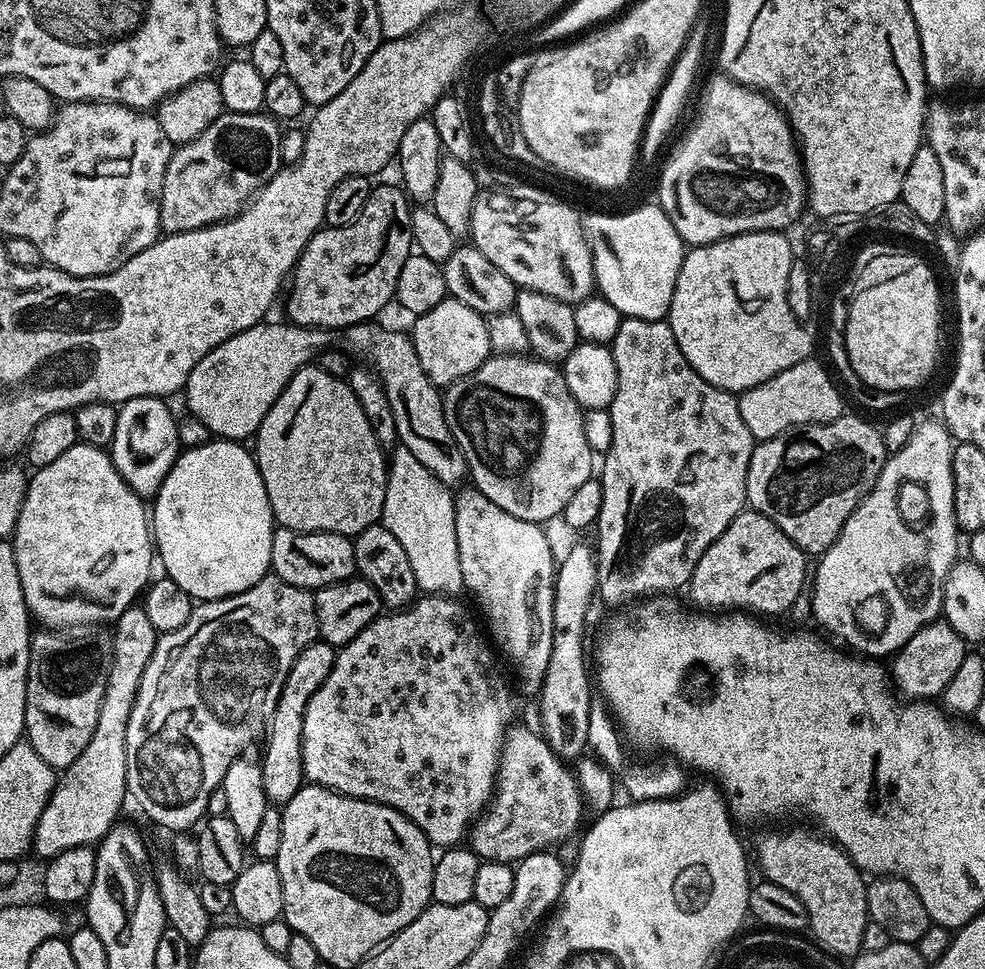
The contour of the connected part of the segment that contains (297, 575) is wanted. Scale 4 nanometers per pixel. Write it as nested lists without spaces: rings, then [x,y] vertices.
[[[277,527],[272,533],[271,571],[286,584],[315,590],[336,584],[353,575],[355,567],[354,544],[349,537],[336,532],[291,532]]]

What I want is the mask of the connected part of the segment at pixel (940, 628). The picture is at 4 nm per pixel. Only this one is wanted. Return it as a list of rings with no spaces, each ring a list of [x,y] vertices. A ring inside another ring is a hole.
[[[948,623],[928,624],[918,634],[914,634],[914,638],[910,638],[904,648],[895,653],[891,661],[892,672],[896,675],[897,686],[906,695],[913,696],[913,701],[924,702],[929,698],[936,698],[932,696],[947,689],[950,678],[954,678],[958,666],[962,666],[965,655],[966,642]]]

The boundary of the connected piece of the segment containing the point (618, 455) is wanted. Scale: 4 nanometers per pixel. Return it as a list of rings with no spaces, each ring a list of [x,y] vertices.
[[[621,319],[618,334],[613,338],[610,347],[616,367],[616,393],[607,409],[608,418],[612,422],[612,442],[603,453],[605,456],[602,483],[604,489],[608,491],[608,508],[603,508],[604,524],[640,524],[640,528],[652,528],[652,564],[668,564],[672,572],[684,572],[684,560],[688,560],[688,564],[697,564],[705,550],[724,533],[726,526],[730,526],[732,519],[740,515],[745,507],[746,485],[749,483],[748,472],[750,476],[754,441],[750,430],[746,430],[740,417],[739,399],[733,393],[724,392],[721,388],[707,384],[688,365],[688,359],[680,353],[676,339],[664,320]]]

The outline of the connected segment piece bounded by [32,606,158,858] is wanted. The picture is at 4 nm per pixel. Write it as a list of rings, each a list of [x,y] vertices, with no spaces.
[[[143,607],[128,608],[114,621],[112,632],[112,665],[106,678],[106,690],[98,710],[98,722],[86,750],[74,758],[71,766],[63,769],[64,776],[55,781],[52,797],[42,810],[32,848],[43,858],[51,858],[71,848],[99,845],[104,835],[117,823],[120,803],[126,800],[126,726],[130,710],[140,689],[142,674],[158,639],[156,628],[150,626]]]

